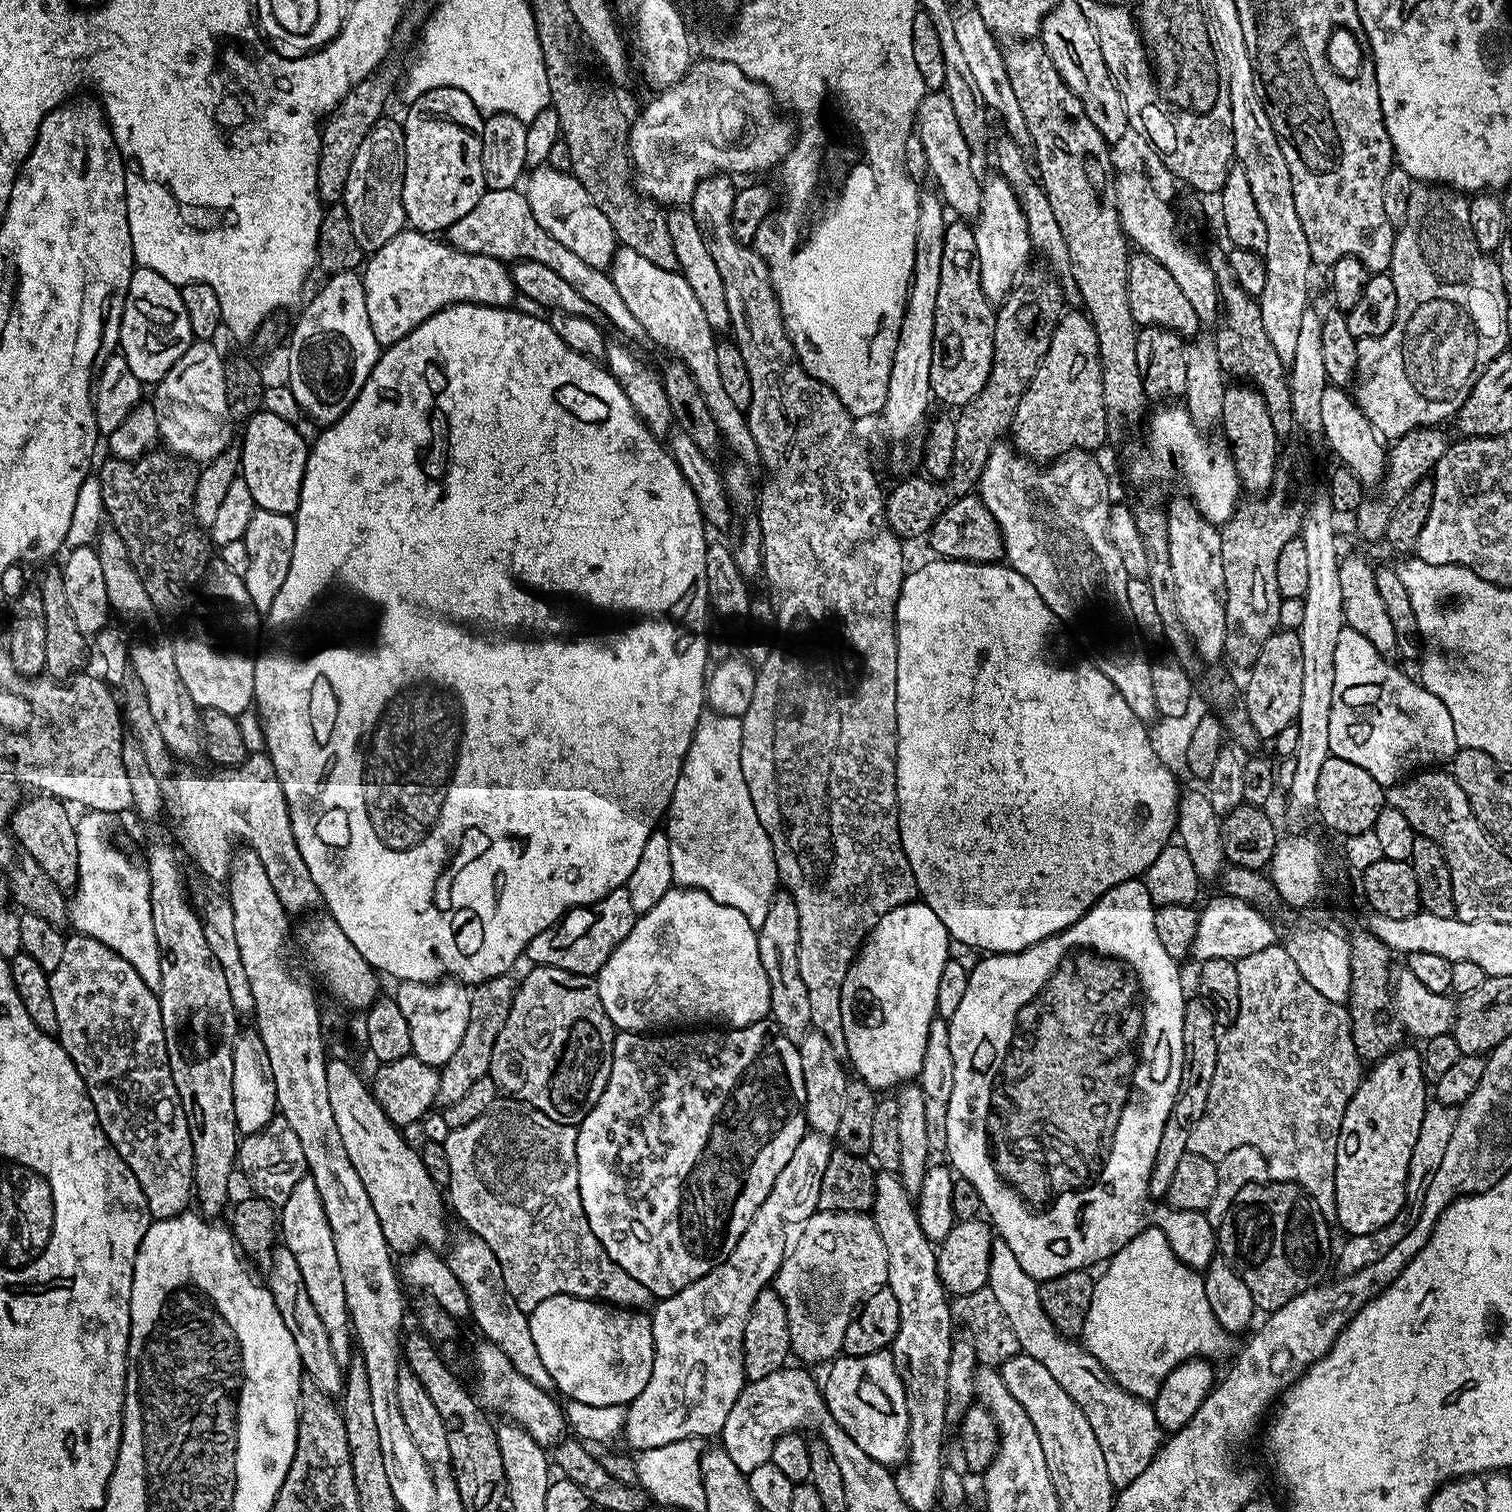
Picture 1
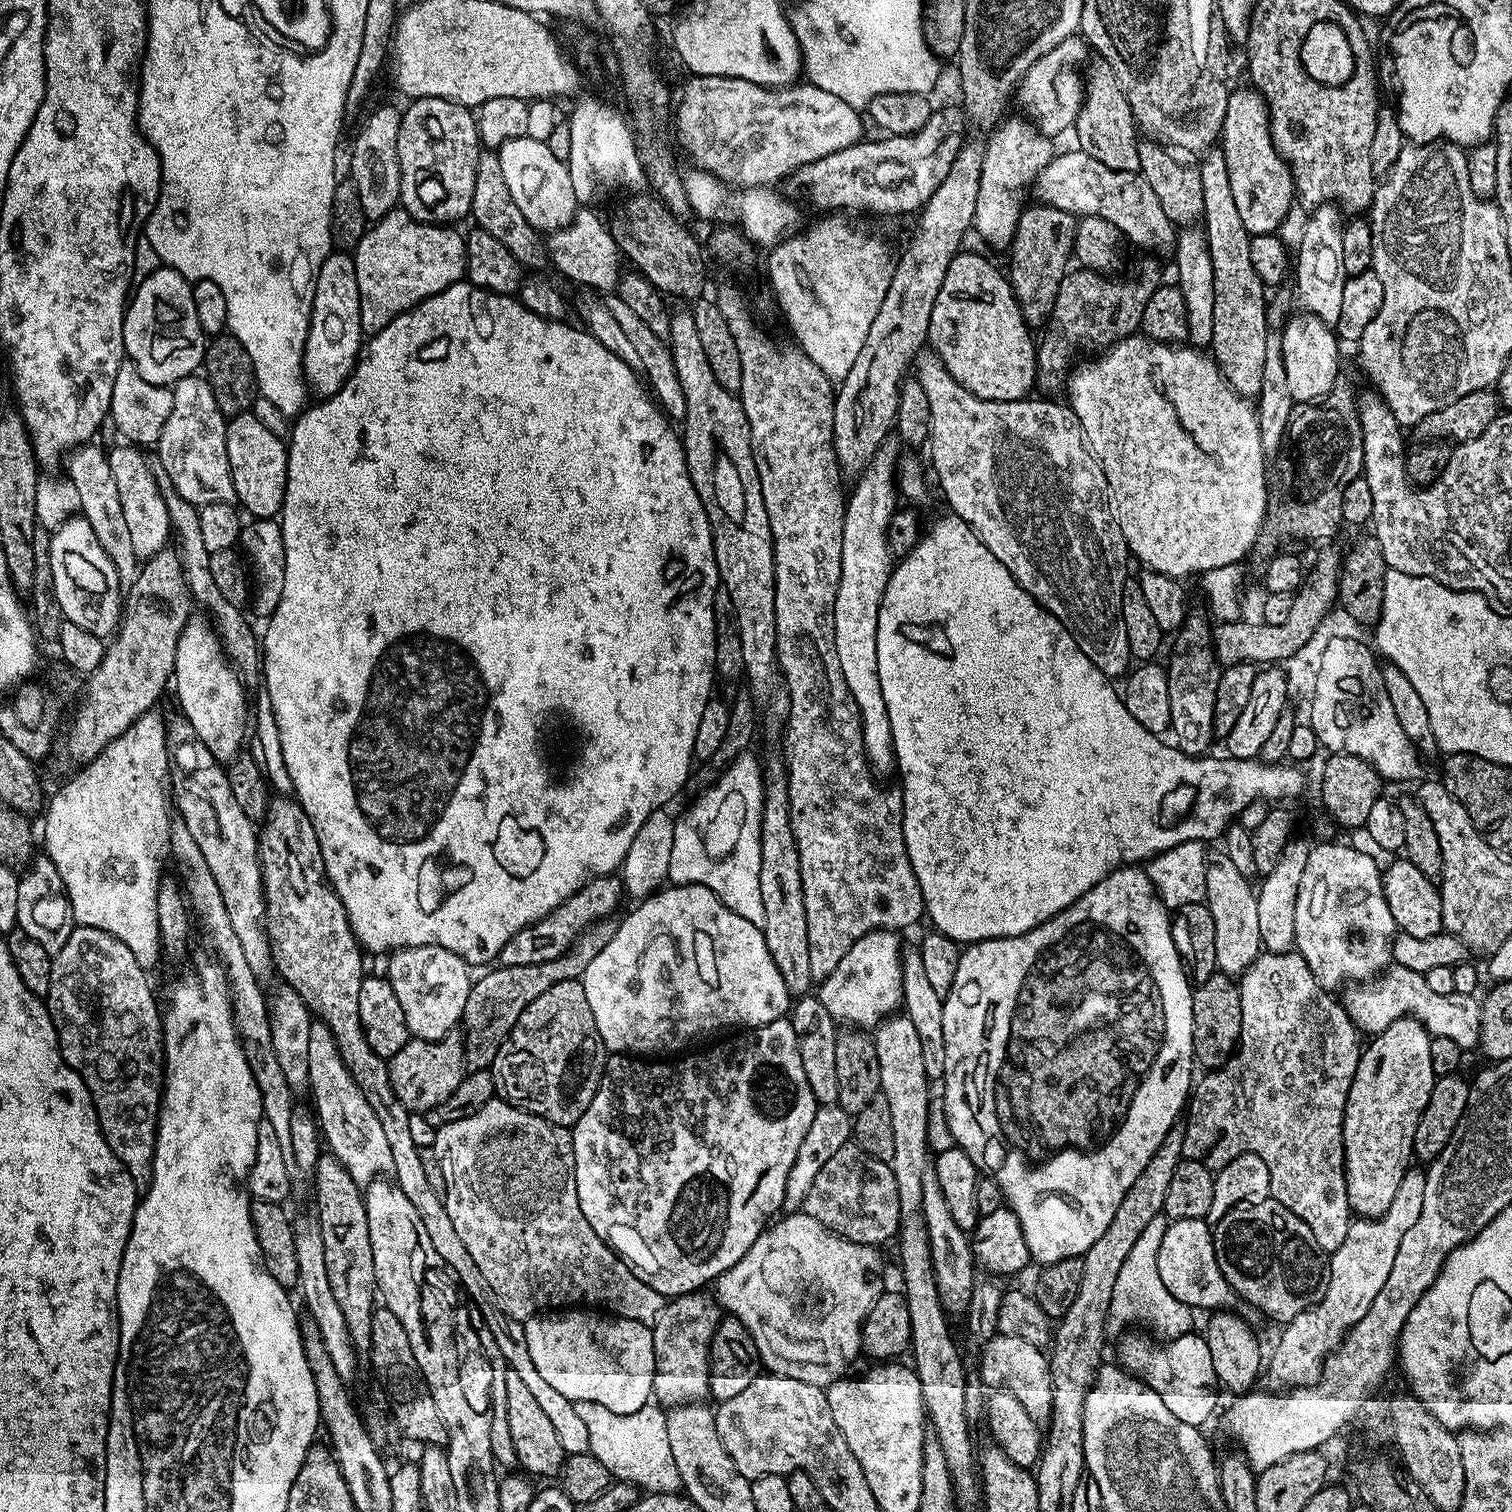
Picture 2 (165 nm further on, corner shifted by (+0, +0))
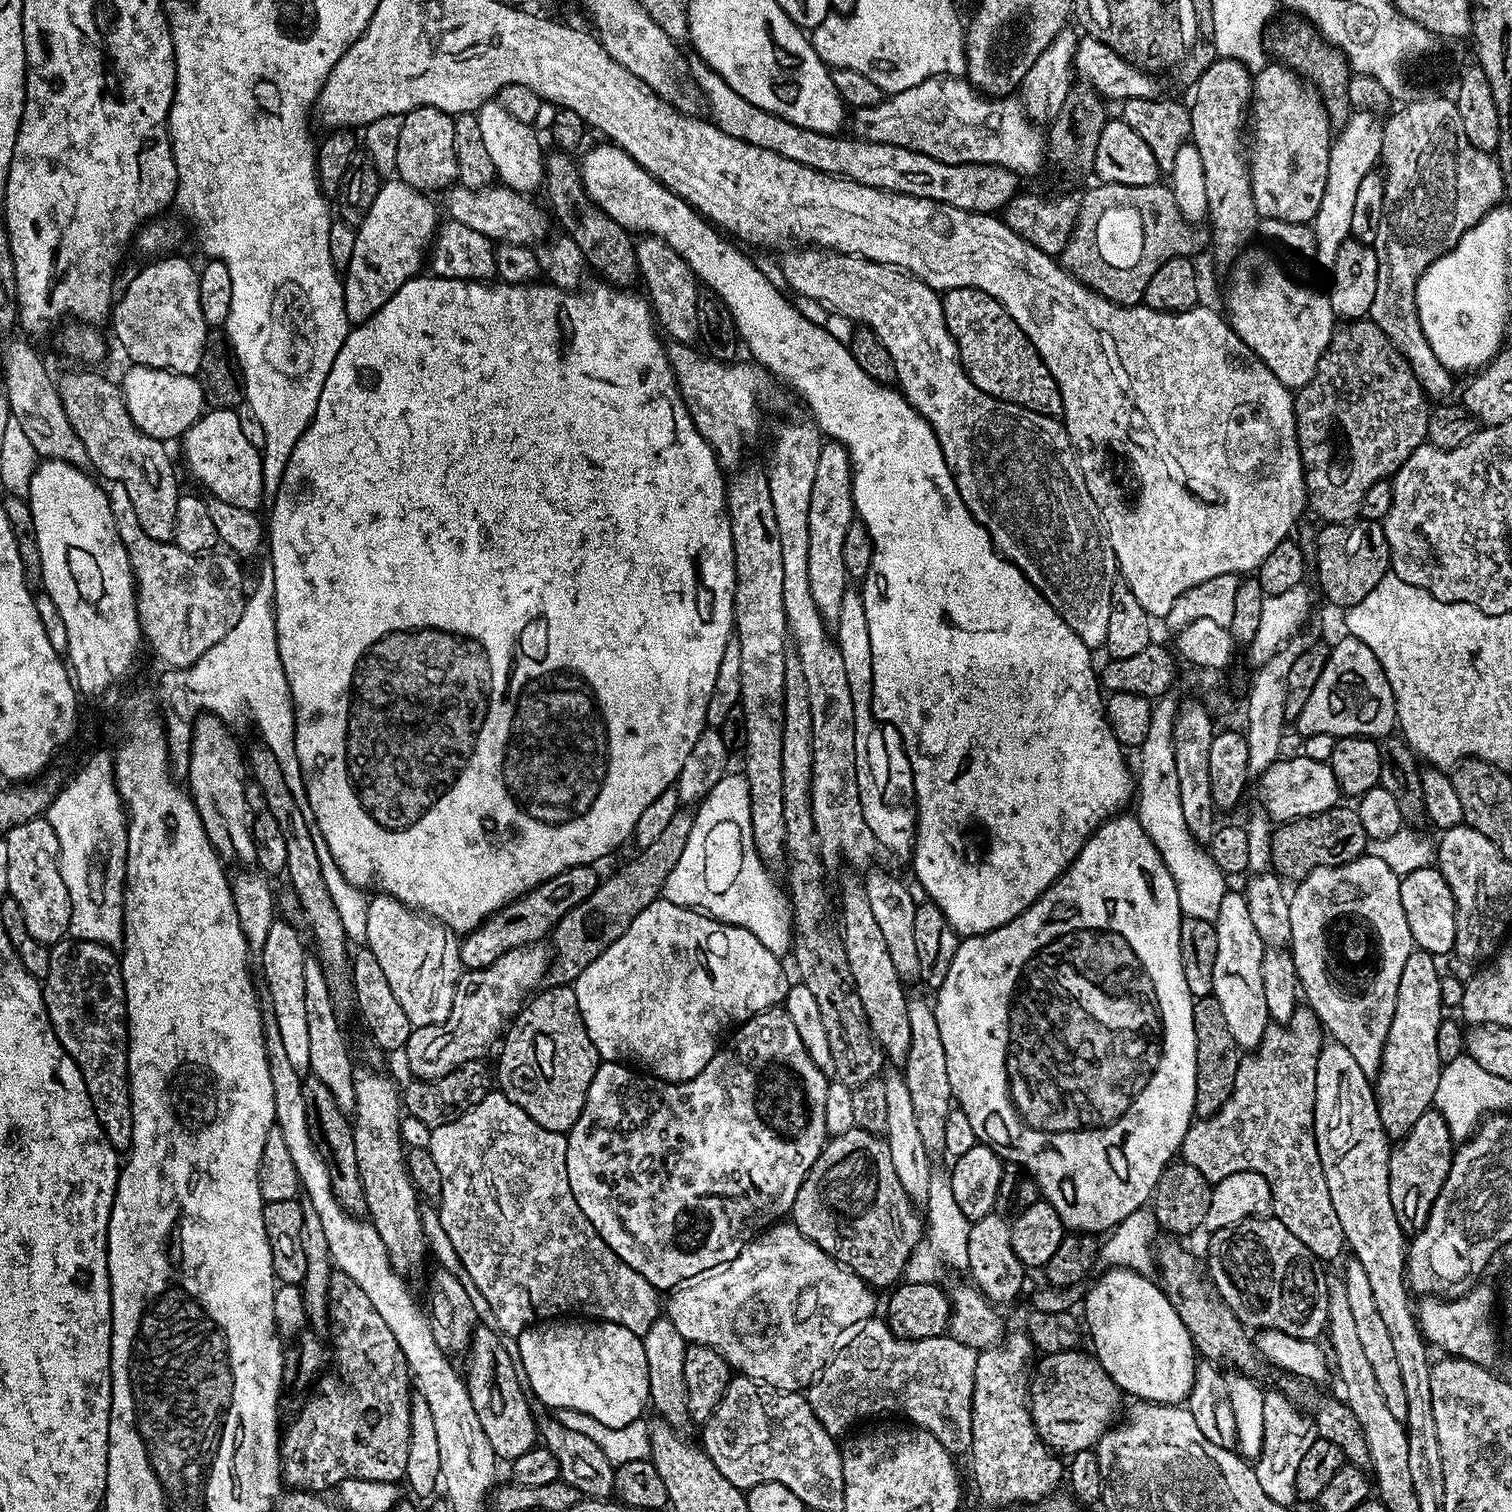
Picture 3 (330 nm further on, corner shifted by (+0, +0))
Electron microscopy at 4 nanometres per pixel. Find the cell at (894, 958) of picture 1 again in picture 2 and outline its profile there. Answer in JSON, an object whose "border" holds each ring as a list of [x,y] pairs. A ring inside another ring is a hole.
{"border":[[[895,931],[867,932],[846,950],[842,962],[818,984],[818,999],[832,1019],[844,1026],[872,1030],[881,1020],[888,1019],[903,1005],[902,992],[902,943]],[[820,988],[820,992],[819,992]],[[844,1023],[844,1024],[843,1024]]]}

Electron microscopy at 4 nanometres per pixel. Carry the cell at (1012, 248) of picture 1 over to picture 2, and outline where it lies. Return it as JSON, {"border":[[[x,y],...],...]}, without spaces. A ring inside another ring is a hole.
{"border":[[[1008,120],[996,125],[987,137],[982,158],[982,180],[978,185],[978,206],[974,206],[974,232],[977,232],[988,244],[996,248],[1007,249],[1011,245],[1018,218],[1026,204],[1020,199],[1024,191],[1033,187],[1034,181],[1040,175],[1054,155],[1053,141],[1045,136],[1039,128],[1027,126],[1025,121]]]}

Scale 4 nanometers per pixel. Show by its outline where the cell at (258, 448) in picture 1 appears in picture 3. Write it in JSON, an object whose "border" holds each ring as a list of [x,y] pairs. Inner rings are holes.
{"border":[[[208,408],[204,415],[198,418],[198,422],[194,422],[194,426],[190,426],[190,430],[186,430],[182,437],[182,445],[184,444],[184,460],[188,463],[190,471],[196,475],[196,480],[204,488],[209,488],[212,491],[211,495],[222,502],[230,502],[230,506],[241,508],[242,510],[250,510],[256,512],[259,509],[259,504],[266,499],[264,491],[264,479],[262,478],[262,462],[264,461],[261,449],[254,447],[248,439],[246,433],[242,431],[242,422],[240,421],[240,413],[235,408]]]}

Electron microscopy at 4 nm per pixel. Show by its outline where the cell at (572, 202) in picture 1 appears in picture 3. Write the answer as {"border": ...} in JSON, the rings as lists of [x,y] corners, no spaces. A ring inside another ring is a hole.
{"border":[[[498,102],[481,105],[476,117],[478,130],[482,130],[482,142],[486,142],[486,151],[490,154],[490,162],[494,162],[499,183],[521,194],[532,194],[536,187],[539,189],[544,183],[546,152],[540,149],[540,136],[536,128],[506,114]]]}

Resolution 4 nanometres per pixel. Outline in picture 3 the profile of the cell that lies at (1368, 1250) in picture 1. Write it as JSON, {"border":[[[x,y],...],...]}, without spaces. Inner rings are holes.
{"border":[[[1265,1391],[1262,1402],[1262,1450],[1255,1457],[1254,1467],[1258,1474],[1258,1482],[1263,1492],[1274,1502],[1289,1506],[1297,1503],[1296,1479],[1298,1478],[1298,1465],[1310,1450],[1310,1446],[1318,1439],[1314,1424],[1296,1409],[1297,1405],[1284,1395],[1283,1391]]]}

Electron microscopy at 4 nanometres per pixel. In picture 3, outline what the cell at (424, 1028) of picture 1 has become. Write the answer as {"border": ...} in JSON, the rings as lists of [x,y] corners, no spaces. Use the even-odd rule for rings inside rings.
{"border":[[[376,894],[368,901],[368,917],[366,918],[366,948],[373,952],[386,974],[386,982],[390,984],[394,997],[398,998],[403,1013],[409,1018],[413,1028],[441,1024],[446,1022],[450,1014],[450,1006],[454,1002],[454,990],[462,971],[460,962],[460,940],[451,928],[423,915],[403,904],[400,900],[387,894]]]}

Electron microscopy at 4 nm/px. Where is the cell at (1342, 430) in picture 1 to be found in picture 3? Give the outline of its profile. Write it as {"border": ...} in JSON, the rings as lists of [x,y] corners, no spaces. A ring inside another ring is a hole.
{"border":[[[1249,246],[1237,255],[1231,265],[1228,280],[1232,283],[1232,289],[1228,292],[1227,319],[1233,330],[1270,366],[1274,378],[1282,382],[1289,390],[1299,390],[1314,378],[1314,370],[1326,350],[1334,331],[1334,317],[1332,307],[1327,295],[1323,291],[1311,292],[1300,284],[1295,284],[1286,271],[1285,265],[1267,247]]]}

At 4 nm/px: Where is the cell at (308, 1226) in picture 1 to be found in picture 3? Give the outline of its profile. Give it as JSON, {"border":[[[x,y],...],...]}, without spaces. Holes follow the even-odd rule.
{"border":[[[278,918],[267,933],[266,944],[263,946],[258,960],[264,970],[264,978],[268,984],[268,994],[272,1004],[270,1010],[276,1016],[283,1048],[291,1065],[301,1074],[310,1069],[310,1033],[306,1019],[306,962],[304,957],[304,940],[300,932],[284,918]]]}

